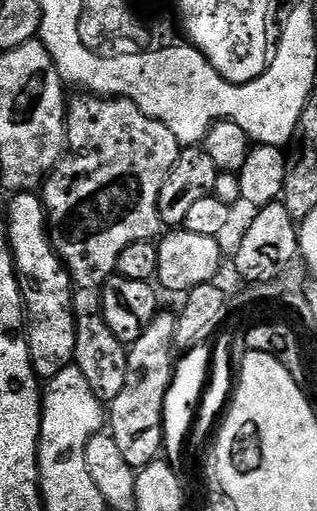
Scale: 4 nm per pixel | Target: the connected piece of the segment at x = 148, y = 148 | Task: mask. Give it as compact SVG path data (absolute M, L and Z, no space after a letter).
M86 91L80 92L75 96L79 97L73 98L72 96L66 102L67 143L65 152L43 182L41 196L43 198L43 206L47 212L47 232L51 234L51 245L55 248L55 254L62 259L63 265L67 269L67 274L71 276L73 315L75 316L75 360L73 363L79 368L81 375L85 375L89 387L93 387L93 395L97 395L100 401L109 403L113 399L117 399L117 395L121 395L121 387L125 387L125 375L129 371L129 363L127 362L128 346L123 345L121 339L117 339L117 335L113 335L113 331L109 331L109 323L105 323L103 312L101 311L101 291L103 290L103 284L109 278L116 276L119 260L121 259L121 251L125 251L125 247L129 247L129 243L155 241L160 236L164 224L159 217L157 199L161 195L161 183L165 183L165 175L169 175L173 163L177 163L181 146L177 135L173 135L173 131L169 131L169 127L165 127L165 123L145 115L141 111L141 107L137 107L137 103L133 103L129 99L124 97L101 97Z

